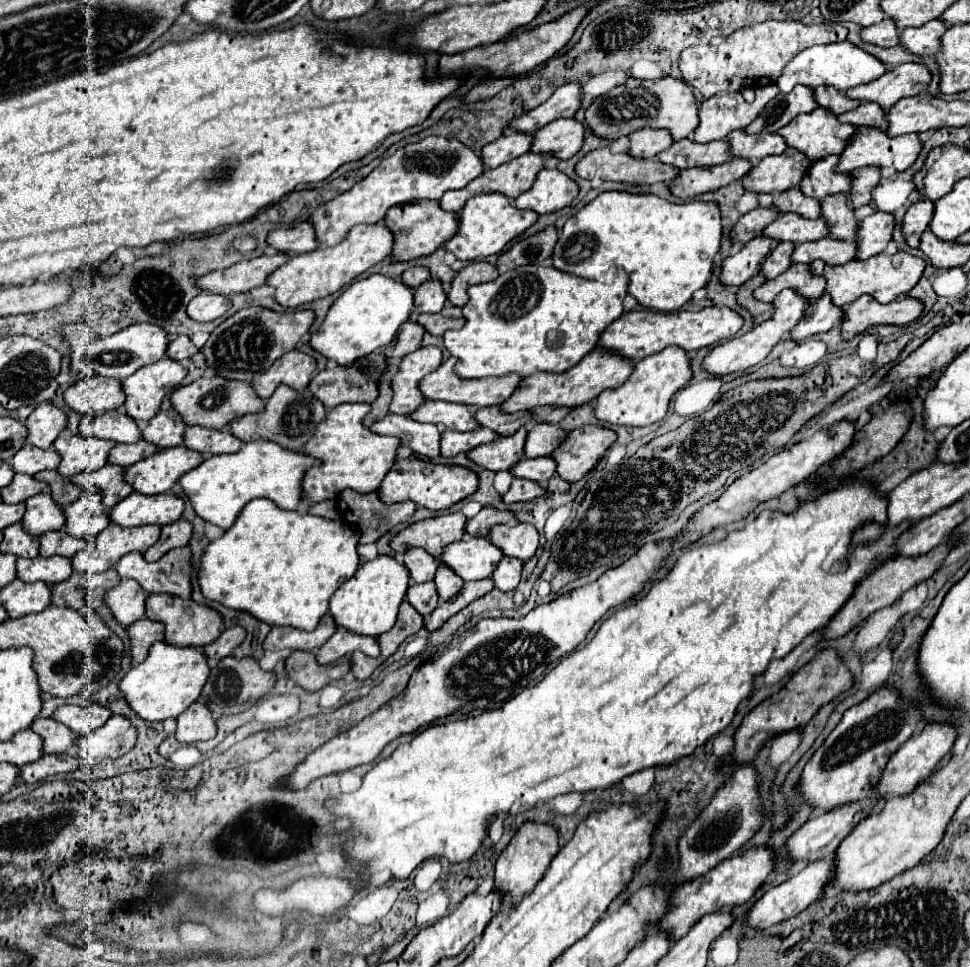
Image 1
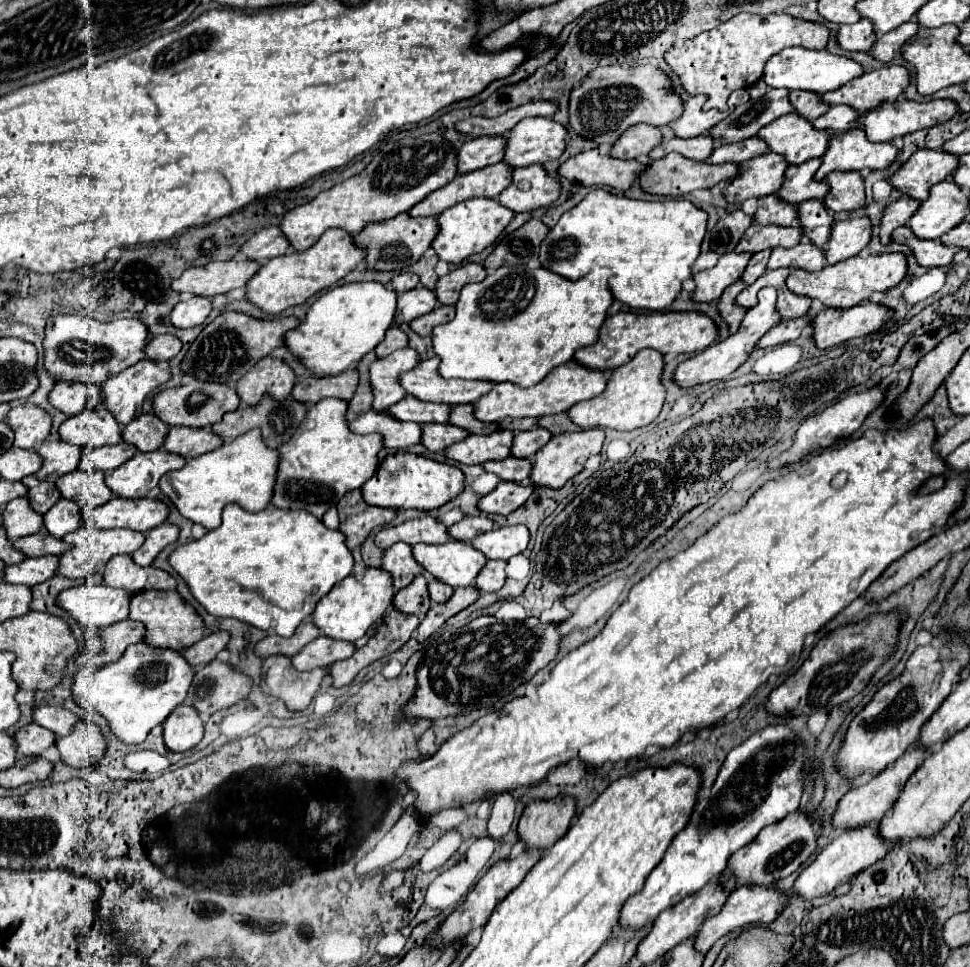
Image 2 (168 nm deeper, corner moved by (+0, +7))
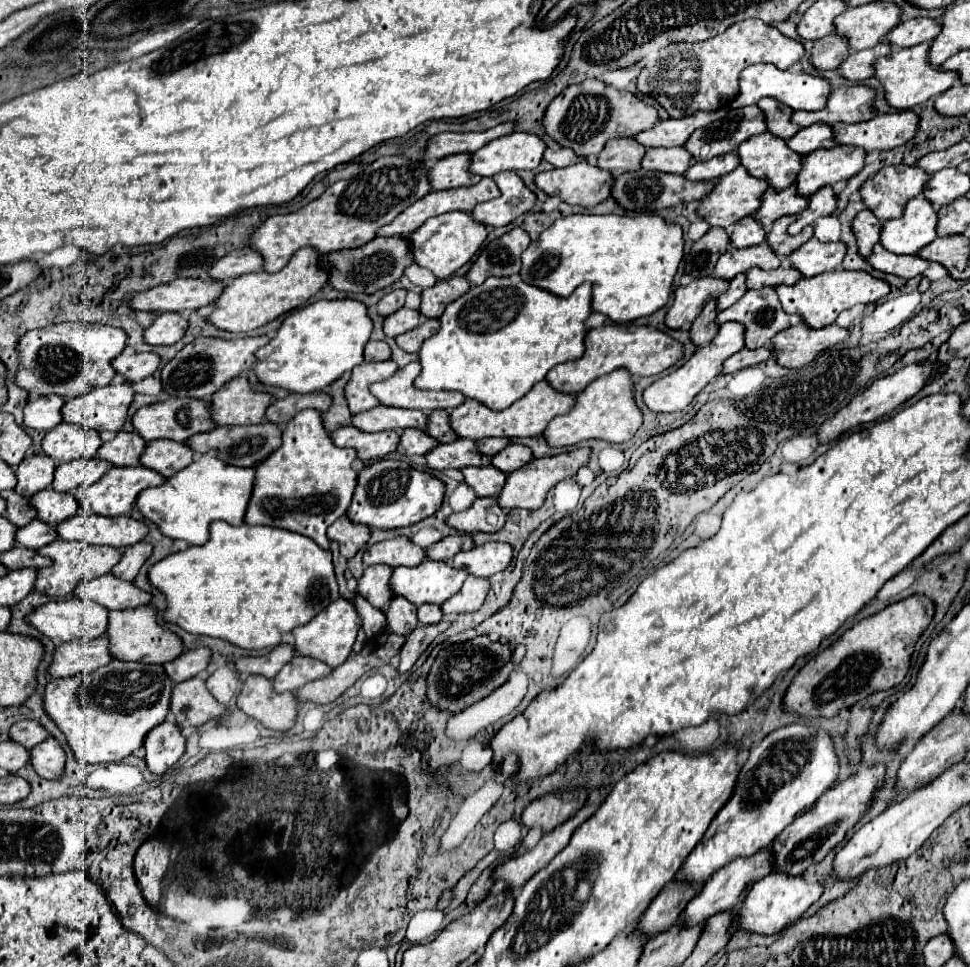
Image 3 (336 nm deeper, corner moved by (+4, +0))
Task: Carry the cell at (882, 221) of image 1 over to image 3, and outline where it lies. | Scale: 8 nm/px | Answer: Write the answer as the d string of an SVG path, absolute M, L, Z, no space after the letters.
M810 239L790 255L790 261L804 277L814 277L826 271L834 271L842 263L846 249L848 245L842 241L822 243L818 239Z

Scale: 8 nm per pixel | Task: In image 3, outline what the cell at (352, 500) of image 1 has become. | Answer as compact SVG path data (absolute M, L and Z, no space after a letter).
M342 515L328 529L328 539L336 539L340 543L340 555L350 559L366 545L366 541L370 539L370 533L372 533L370 527L352 523L346 515Z

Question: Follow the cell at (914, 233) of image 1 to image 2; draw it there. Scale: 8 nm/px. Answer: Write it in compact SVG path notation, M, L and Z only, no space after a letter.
M902 196L902 198L898 198L898 200L888 202L888 204L884 206L884 210L882 210L880 242L882 242L882 244L888 244L892 230L896 230L898 226L904 226L916 210L918 210L918 202L912 200L912 198L908 198L908 196Z

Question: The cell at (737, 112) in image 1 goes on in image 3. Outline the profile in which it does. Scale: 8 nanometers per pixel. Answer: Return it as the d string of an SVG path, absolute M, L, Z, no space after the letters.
M722 107L716 111L700 109L682 119L666 119L656 123L650 131L642 131L642 135L636 135L636 139L646 147L680 147L698 127L704 127L716 119L726 117L728 111L730 107Z

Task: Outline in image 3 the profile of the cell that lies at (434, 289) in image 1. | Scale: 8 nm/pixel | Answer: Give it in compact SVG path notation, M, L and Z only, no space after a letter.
M402 307L400 311L396 311L390 317L386 317L386 321L384 321L384 333L388 337L398 337L400 333L406 333L406 331L418 327L420 321L422 321L422 317L420 317L418 311Z

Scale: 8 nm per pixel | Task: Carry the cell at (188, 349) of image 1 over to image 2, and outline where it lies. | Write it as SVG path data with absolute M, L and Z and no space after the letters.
M154 336L146 344L146 358L152 362L168 362L172 356L176 356L182 348L182 342L176 336Z

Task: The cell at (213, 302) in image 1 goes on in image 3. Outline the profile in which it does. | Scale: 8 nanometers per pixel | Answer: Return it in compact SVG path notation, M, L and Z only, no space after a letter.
M162 313L144 331L144 339L150 345L174 345L184 337L186 329L188 319L184 319L180 313Z

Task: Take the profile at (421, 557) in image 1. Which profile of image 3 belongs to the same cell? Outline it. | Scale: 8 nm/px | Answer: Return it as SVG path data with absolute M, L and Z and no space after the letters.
M382 563L370 565L364 569L364 575L358 581L358 593L362 593L370 601L370 605L386 609L386 605L392 599L390 577L392 577L392 567L386 567Z

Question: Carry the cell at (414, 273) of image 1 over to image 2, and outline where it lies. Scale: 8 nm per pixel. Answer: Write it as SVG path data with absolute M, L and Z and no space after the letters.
M402 272L402 274L398 274L398 276L392 280L392 290L394 290L396 294L402 294L402 292L408 292L408 290L416 288L418 282L420 282L420 280L418 280L416 274Z

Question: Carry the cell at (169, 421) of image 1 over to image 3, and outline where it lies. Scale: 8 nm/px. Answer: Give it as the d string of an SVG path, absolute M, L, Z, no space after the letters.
M120 431L112 441L104 443L98 451L98 457L104 461L110 461L112 465L126 467L126 465L138 465L140 455L146 449L146 441L136 431Z

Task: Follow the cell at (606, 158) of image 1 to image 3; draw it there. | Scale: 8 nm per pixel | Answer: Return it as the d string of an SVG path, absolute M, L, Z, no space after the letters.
M578 161L564 169L550 169L534 177L536 185L548 195L560 197L570 205L594 207L606 201L614 187L614 177L610 171L588 165L588 161Z

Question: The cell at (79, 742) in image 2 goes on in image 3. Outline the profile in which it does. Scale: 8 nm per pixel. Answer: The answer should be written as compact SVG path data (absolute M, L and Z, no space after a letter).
M48 737L44 743L32 749L30 763L38 771L40 777L46 779L60 779L66 765L66 751L60 747L60 741Z

